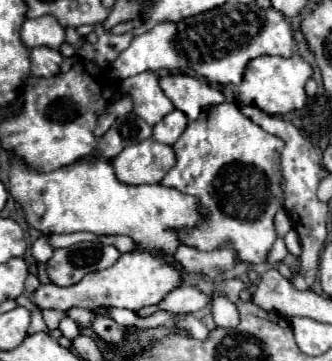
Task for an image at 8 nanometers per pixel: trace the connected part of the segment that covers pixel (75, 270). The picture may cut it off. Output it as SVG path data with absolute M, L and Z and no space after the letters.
M79 242L69 248L59 248L47 260L47 276L57 286L73 286L85 274L109 268L121 252L115 246L101 242Z

